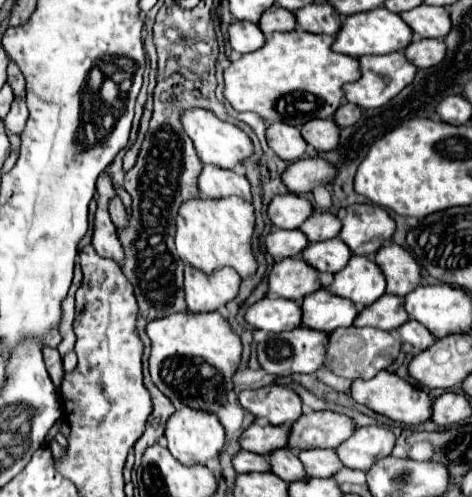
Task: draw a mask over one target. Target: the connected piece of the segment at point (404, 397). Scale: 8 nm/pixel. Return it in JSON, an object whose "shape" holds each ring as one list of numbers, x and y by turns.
{"shape":[[381,371,369,381,357,379,351,387,351,395,357,403,367,405,371,411,381,413,381,415,385,415,393,421,405,423,405,425,419,425,419,423,431,419,431,397,423,389,415,389,405,379,401,379,389,371]]}

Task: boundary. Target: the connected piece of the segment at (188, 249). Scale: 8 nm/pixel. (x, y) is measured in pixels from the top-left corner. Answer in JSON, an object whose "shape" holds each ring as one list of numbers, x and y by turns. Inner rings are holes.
{"shape":[[203,197,181,205,177,217,175,245,179,257,185,263,207,275,221,267,233,267,241,275,241,279,247,279,257,271,257,259,251,249,253,231,255,231,253,205,247,205,247,201,239,201,239,197,231,199]]}

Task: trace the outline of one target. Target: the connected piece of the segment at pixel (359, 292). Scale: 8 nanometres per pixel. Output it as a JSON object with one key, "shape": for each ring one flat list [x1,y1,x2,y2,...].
{"shape":[[353,255,345,269,335,273,333,293,351,299,355,305,371,305,385,293,385,275,373,259]]}

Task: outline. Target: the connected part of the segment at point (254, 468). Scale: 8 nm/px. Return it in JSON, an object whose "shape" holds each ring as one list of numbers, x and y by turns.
{"shape":[[239,451,233,457,233,467,237,473,265,473,271,471,271,465,267,457,251,453,251,451]]}

